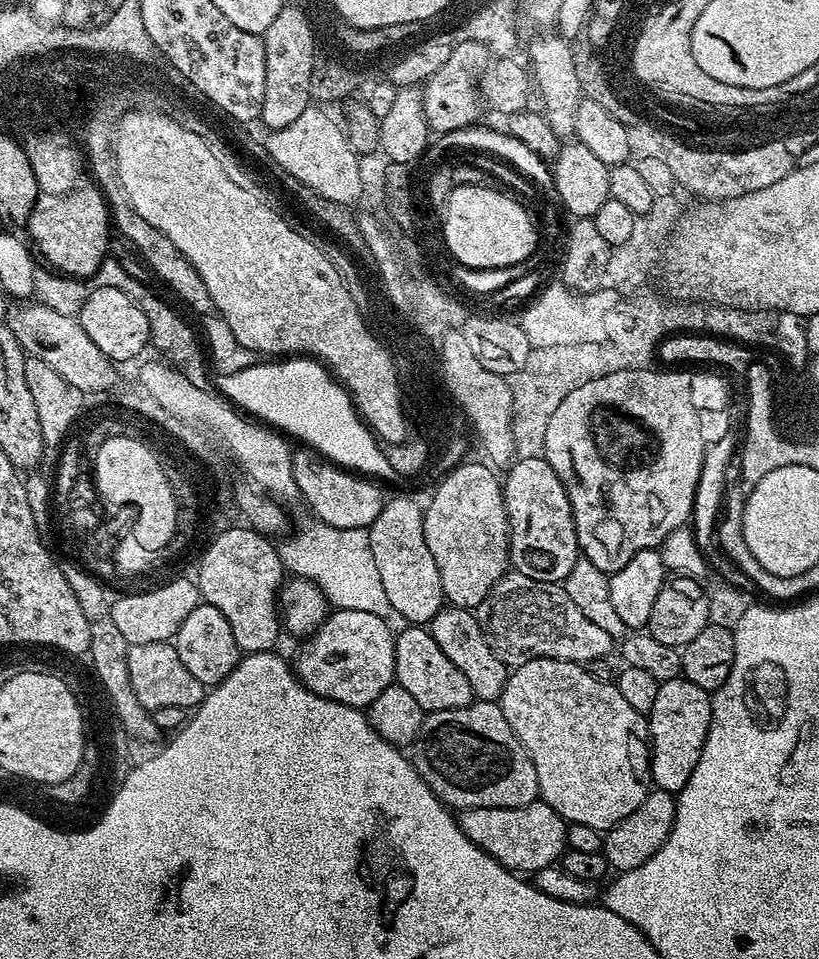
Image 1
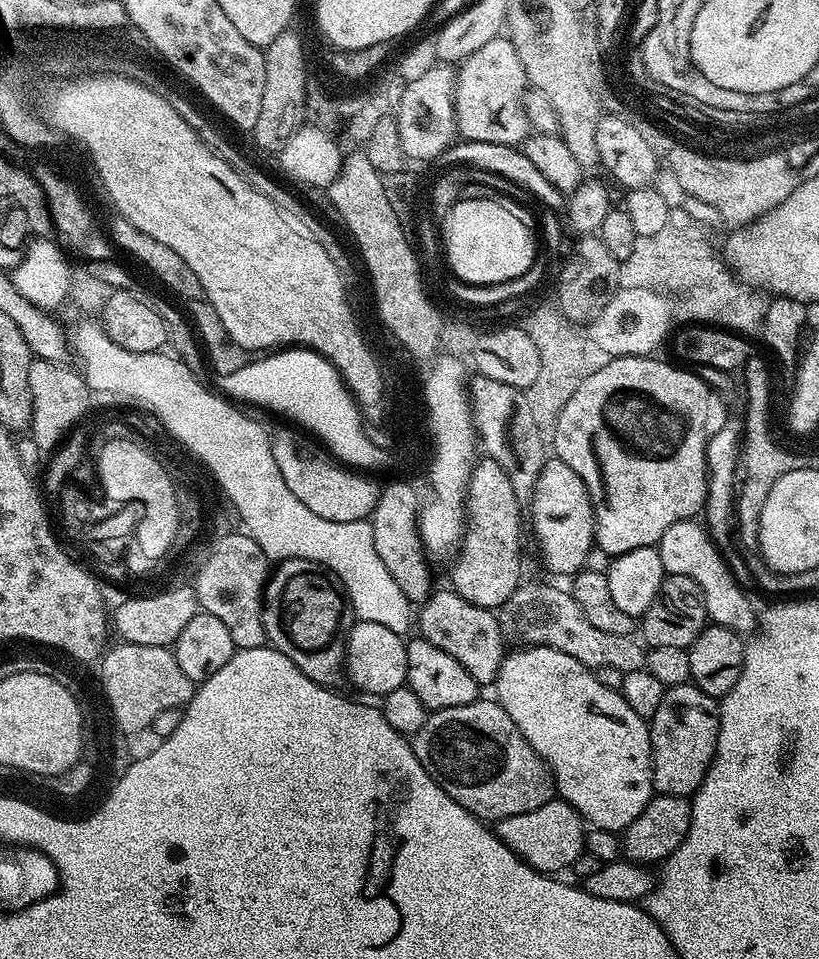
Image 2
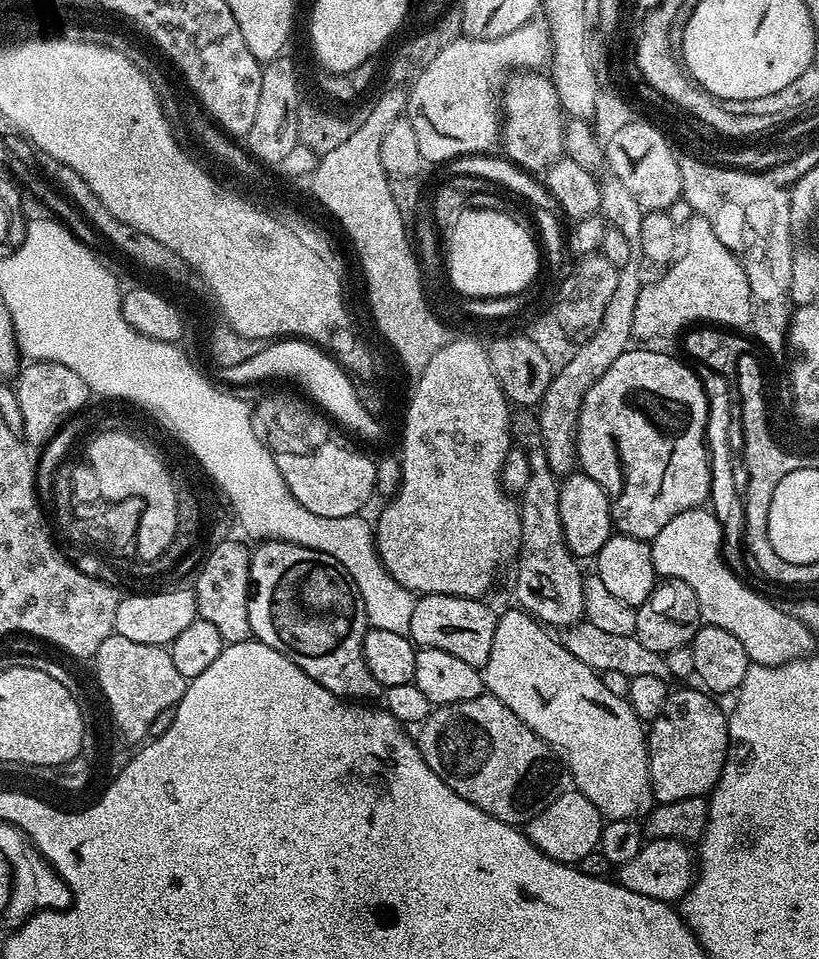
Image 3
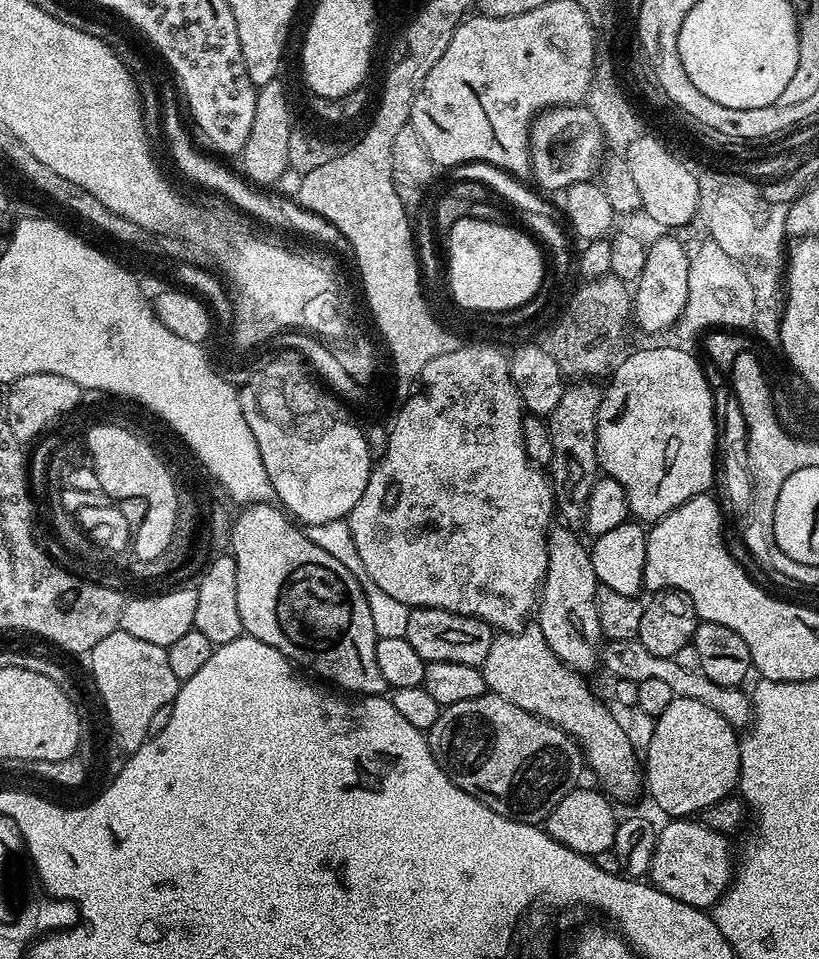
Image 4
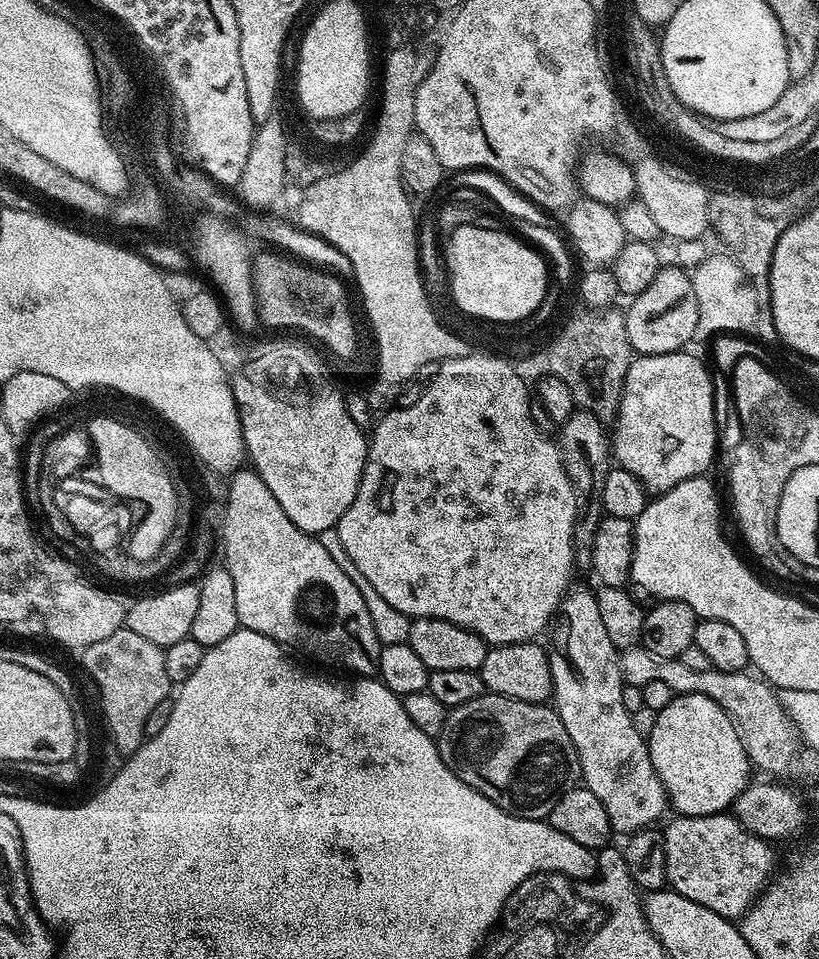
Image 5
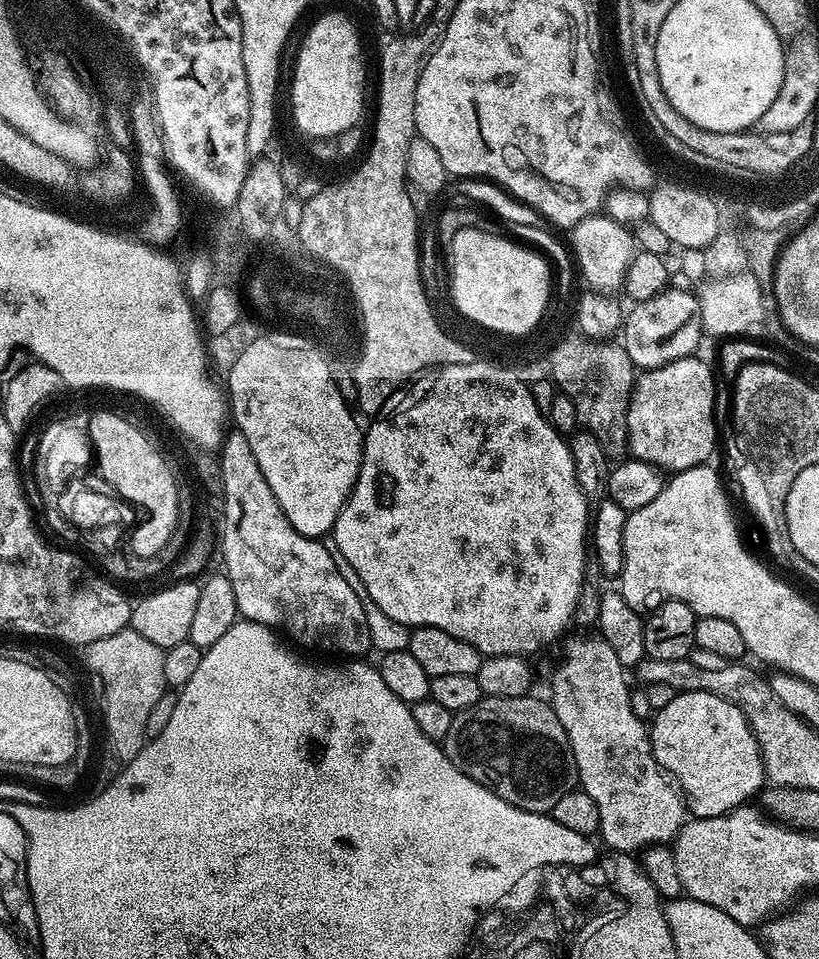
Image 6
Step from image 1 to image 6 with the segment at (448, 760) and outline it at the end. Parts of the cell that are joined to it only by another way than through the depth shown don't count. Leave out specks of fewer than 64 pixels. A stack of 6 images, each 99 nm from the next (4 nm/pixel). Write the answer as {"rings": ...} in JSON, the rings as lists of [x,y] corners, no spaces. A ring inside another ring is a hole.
{"rings":[[[532,694],[522,696],[484,696],[474,706],[470,706],[470,710],[462,710],[455,713],[450,722],[450,734],[446,734],[442,747],[445,754],[450,758],[450,762],[454,762],[454,766],[458,766],[458,770],[462,770],[462,774],[474,778],[474,782],[486,786],[494,794],[498,794],[498,798],[502,798],[507,804],[513,804],[527,812],[551,813],[554,802],[558,802],[558,798],[562,798],[562,794],[573,791],[578,784],[574,750],[570,750],[570,738],[566,738],[566,730],[562,730],[562,722],[558,722],[558,714],[554,714],[551,703],[547,699],[535,700]]]}

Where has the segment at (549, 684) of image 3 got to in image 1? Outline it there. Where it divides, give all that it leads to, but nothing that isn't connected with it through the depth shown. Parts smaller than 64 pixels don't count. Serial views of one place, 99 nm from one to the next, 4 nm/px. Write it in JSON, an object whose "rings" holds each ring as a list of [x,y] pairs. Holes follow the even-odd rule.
{"rings":[[[538,658],[515,665],[499,701],[510,730],[522,742],[534,762],[540,787],[539,799],[549,804],[568,824],[590,826],[604,834],[633,814],[648,796],[652,784],[652,761],[645,713],[634,710],[615,683],[598,682],[587,667],[565,660]]]}

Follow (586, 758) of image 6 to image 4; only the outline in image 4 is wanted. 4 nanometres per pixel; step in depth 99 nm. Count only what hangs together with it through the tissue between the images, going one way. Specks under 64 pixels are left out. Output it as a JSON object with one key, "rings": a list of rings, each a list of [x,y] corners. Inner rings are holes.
{"rings":[[[556,526],[548,534],[548,561],[544,583],[540,586],[538,597],[538,623],[550,650],[558,654],[558,658],[568,667],[581,674],[592,672],[602,660],[602,633],[598,622],[598,606],[596,605],[596,590],[598,581],[594,574],[592,553],[587,547],[580,545],[581,537],[571,532],[565,526]]]}

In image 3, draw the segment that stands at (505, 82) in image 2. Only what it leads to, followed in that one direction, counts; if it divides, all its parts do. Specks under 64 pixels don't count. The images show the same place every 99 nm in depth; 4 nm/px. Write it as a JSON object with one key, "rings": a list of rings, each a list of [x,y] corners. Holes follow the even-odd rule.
{"rings":[[[534,70],[521,71],[507,81],[502,92],[502,104],[506,109],[506,119],[502,124],[502,148],[508,151],[504,151],[507,159],[532,174],[545,171],[561,157],[566,121],[556,88],[547,75],[542,75]]]}

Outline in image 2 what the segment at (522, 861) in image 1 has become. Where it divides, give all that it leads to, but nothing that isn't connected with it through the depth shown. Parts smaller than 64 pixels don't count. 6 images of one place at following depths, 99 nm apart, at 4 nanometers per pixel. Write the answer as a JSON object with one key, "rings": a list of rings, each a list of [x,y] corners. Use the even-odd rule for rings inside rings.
{"rings":[[[559,798],[546,802],[546,806],[538,806],[538,810],[526,810],[526,814],[514,814],[514,818],[495,821],[494,831],[503,844],[514,850],[519,860],[545,874],[567,873],[575,860],[586,852],[586,821],[574,806]]]}

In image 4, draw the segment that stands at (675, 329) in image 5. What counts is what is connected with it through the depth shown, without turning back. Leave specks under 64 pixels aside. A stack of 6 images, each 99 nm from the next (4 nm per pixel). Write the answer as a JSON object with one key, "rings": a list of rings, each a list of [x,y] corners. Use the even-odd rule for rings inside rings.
{"rings":[[[672,234],[649,243],[646,263],[633,291],[633,319],[648,332],[671,329],[685,308],[688,296],[688,274],[691,255]]]}

